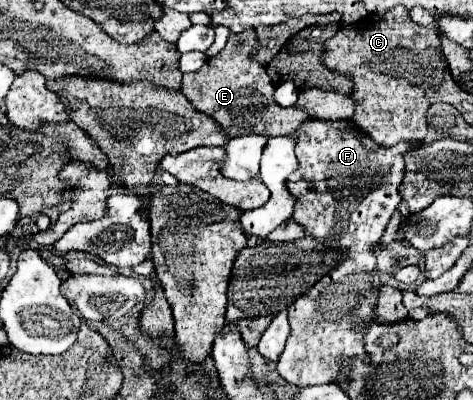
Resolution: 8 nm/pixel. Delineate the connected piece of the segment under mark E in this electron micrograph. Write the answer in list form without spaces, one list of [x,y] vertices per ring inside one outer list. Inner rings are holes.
[[[247,28],[241,34],[231,34],[227,40],[227,46],[217,54],[205,60],[205,64],[197,72],[189,72],[183,76],[181,92],[195,104],[197,110],[205,112],[207,116],[213,116],[221,128],[225,128],[229,138],[261,132],[267,136],[283,136],[297,132],[297,128],[303,128],[305,122],[311,120],[311,116],[305,112],[305,108],[289,106],[283,108],[275,102],[273,92],[273,80],[267,74],[265,66],[261,66],[253,56],[253,50],[257,46],[255,30]],[[239,42],[245,42],[243,48],[237,48]]]

